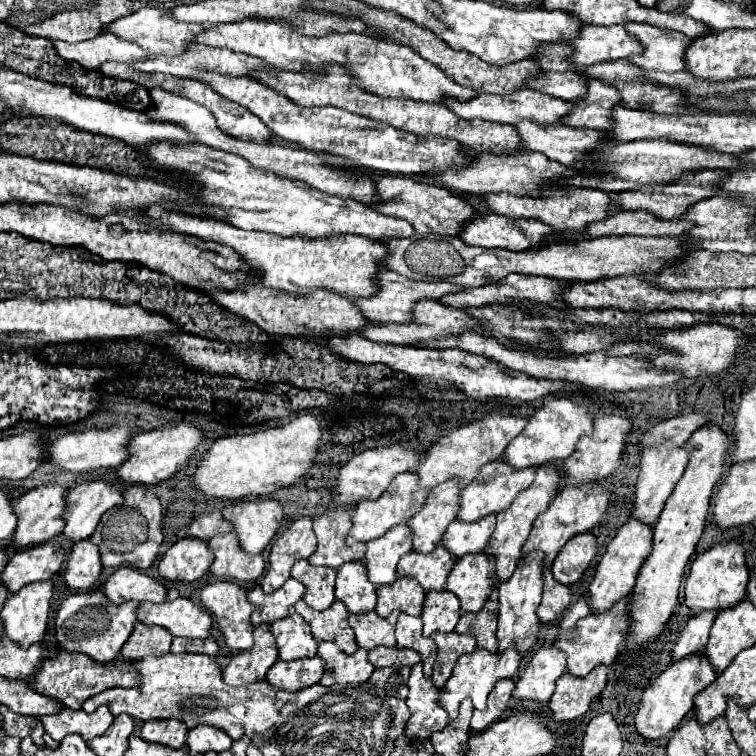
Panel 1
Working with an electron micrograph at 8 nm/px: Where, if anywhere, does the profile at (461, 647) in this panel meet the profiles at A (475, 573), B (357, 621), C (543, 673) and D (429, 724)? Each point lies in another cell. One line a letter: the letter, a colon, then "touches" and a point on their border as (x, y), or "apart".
A: apart
B: apart
C: apart
D: touches (434, 684)

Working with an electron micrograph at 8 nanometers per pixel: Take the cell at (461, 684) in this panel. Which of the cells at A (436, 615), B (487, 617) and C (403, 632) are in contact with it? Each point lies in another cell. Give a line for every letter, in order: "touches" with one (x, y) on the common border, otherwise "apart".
A: apart
B: touches (487, 649)
C: apart

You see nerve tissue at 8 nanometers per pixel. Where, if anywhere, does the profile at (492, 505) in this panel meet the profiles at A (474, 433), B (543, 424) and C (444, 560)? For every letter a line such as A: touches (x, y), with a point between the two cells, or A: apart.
A: touches (480, 470)
B: touches (517, 469)
C: apart

